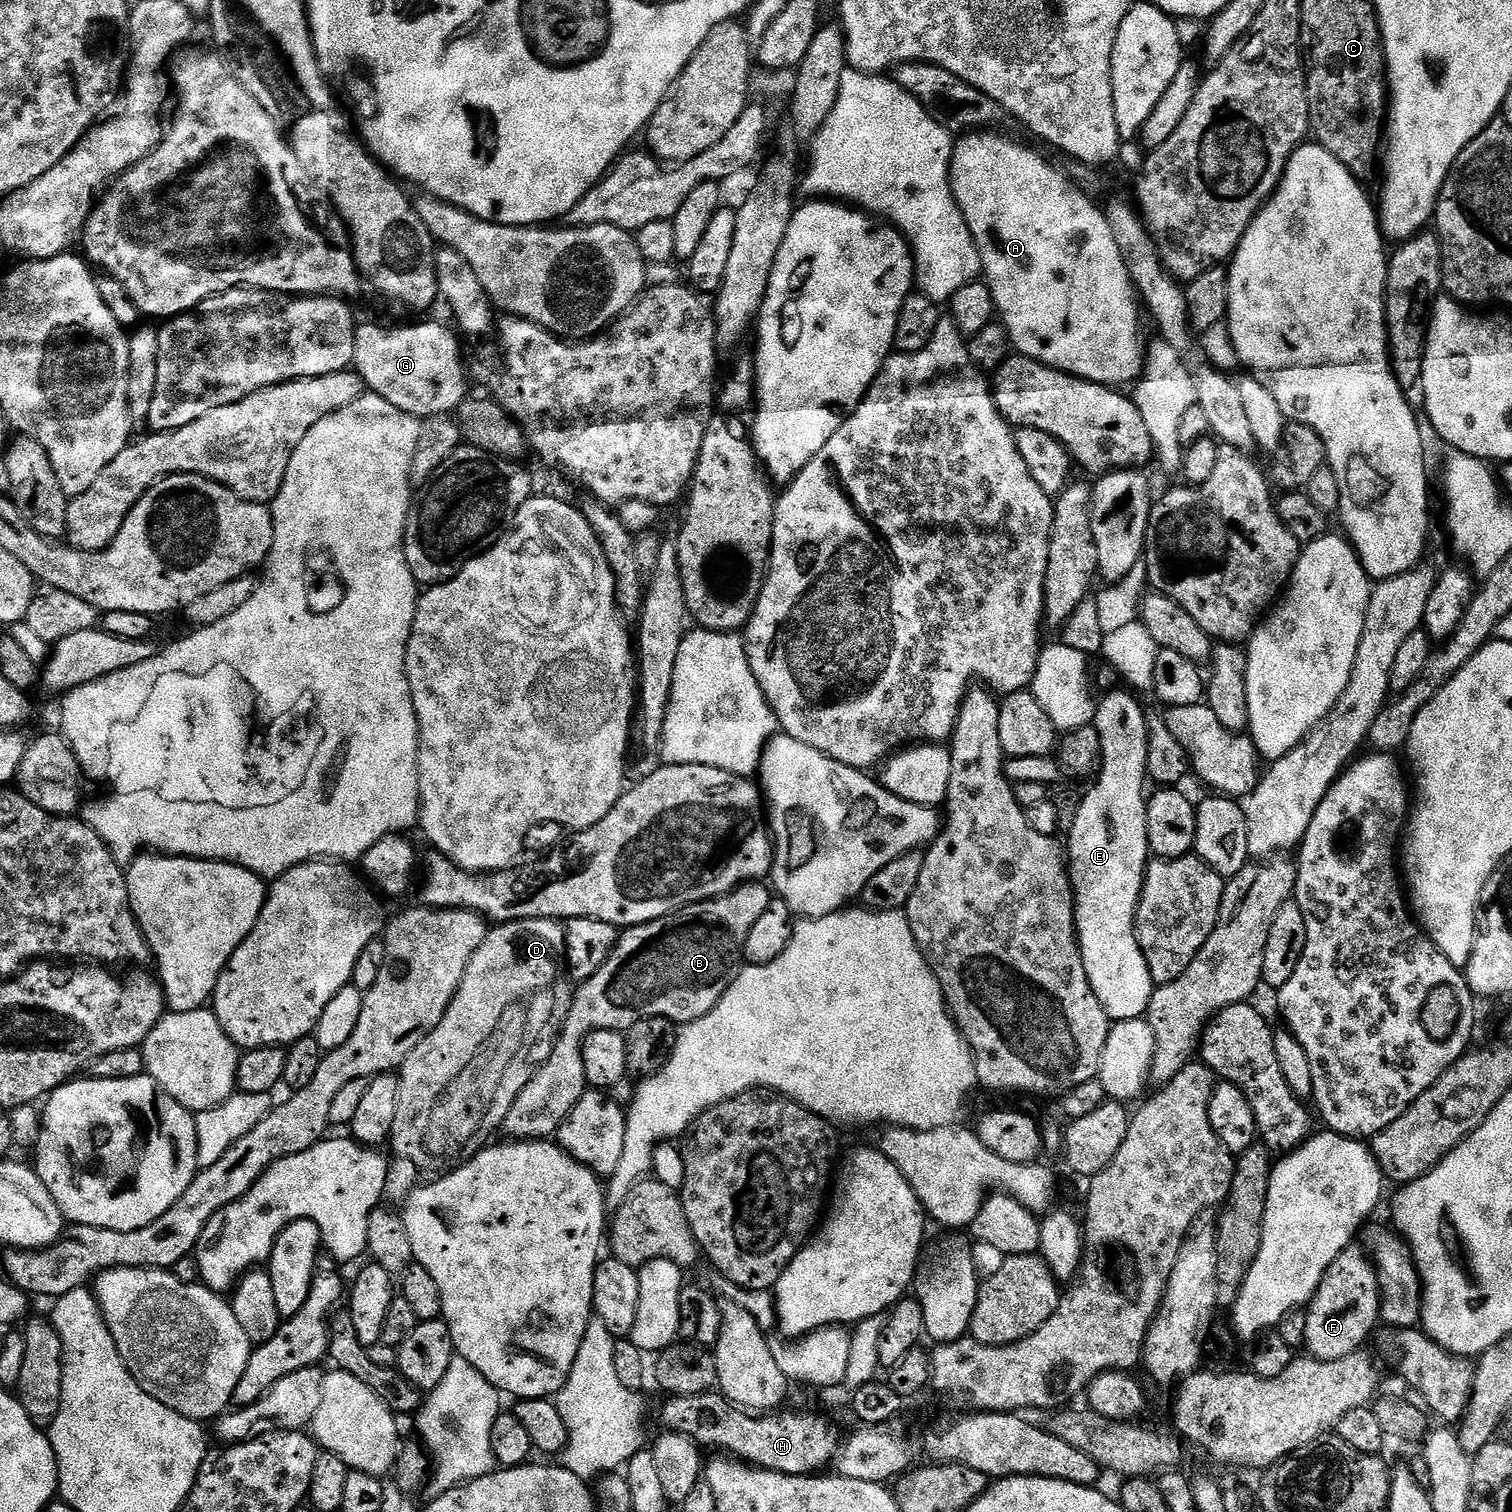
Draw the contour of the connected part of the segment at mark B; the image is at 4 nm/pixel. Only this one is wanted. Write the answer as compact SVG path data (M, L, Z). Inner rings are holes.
M767 883L741 884L726 896L698 902L689 908L679 908L669 916L623 929L612 947L608 961L598 970L598 974L583 981L575 989L568 1017L557 1035L550 1058L536 1071L534 1078L526 1082L522 1094L514 1098L514 1106L510 1106L510 1114L506 1114L502 1125L503 1135L508 1135L505 1137L512 1142L548 1140L555 1137L562 1122L566 1122L570 1110L578 1106L588 1088L586 1066L582 1066L582 1046L584 1039L594 1030L624 1032L634 1026L634 1022L651 1016L675 1020L677 1025L683 1026L710 1014L710 1010L718 1006L722 994L726 994L745 963L746 934L750 934L750 929L758 923L759 916L766 911L766 906L770 906L773 899Z

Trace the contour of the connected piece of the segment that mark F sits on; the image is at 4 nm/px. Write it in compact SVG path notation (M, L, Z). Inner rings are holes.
M1349 1246L1330 1262L1318 1290L1306 1305L1304 1348L1315 1360L1346 1358L1346 1354L1359 1352L1367 1345L1364 1343L1368 1335L1370 1340L1380 1323L1380 1283L1376 1266L1363 1247Z

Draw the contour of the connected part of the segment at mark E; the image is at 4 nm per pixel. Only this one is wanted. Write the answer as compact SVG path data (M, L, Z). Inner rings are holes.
M1116 691L1099 697L1096 705L1094 727L1100 740L1096 788L1083 793L1078 818L1066 836L1076 901L1076 939L1080 941L1086 978L1090 978L1094 994L1112 1022L1141 1019L1154 991L1150 966L1146 966L1136 937L1136 907L1150 859L1144 792L1148 775L1148 716L1131 691Z

